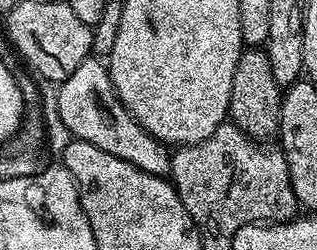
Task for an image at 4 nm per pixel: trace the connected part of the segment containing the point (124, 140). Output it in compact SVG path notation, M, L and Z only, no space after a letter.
M90 57L82 61L79 69L75 69L71 77L64 79L56 91L57 115L72 138L91 141L91 145L103 149L103 153L111 153L111 157L119 157L143 169L143 173L162 177L170 174L170 148L147 133L147 129L143 129L139 121L135 121L135 117L117 96L117 90L109 76L109 68L100 58Z

